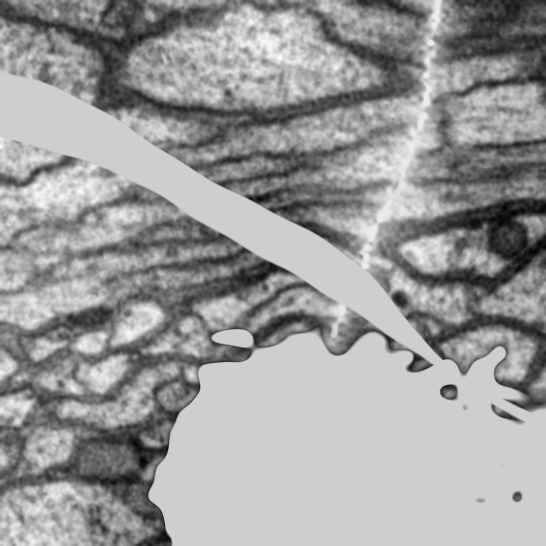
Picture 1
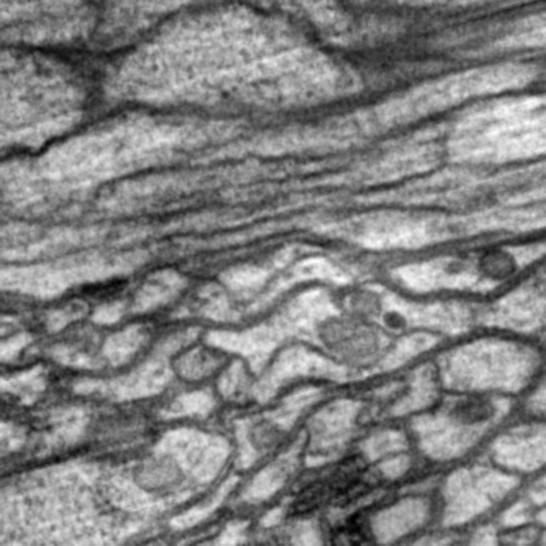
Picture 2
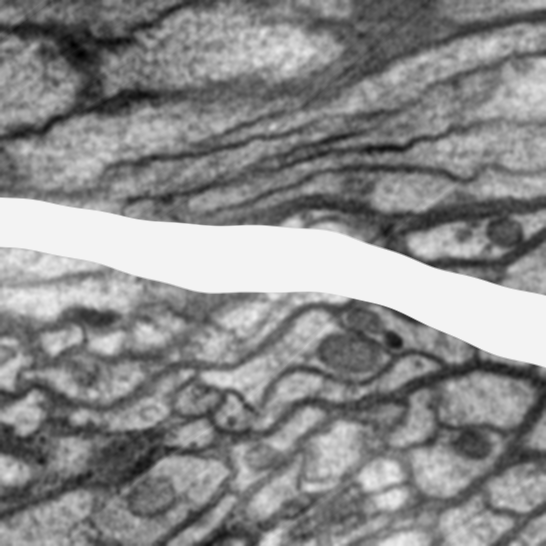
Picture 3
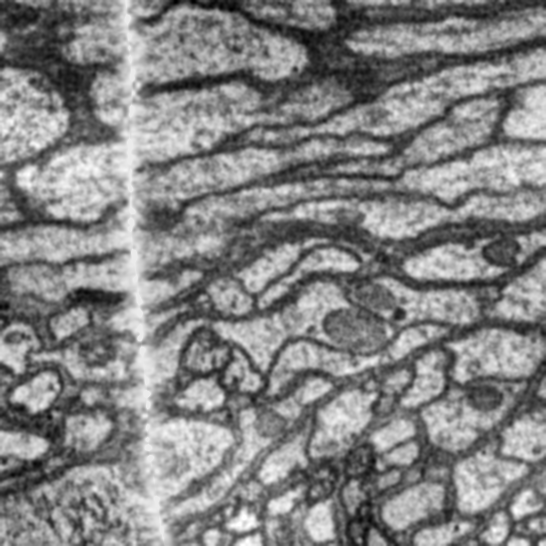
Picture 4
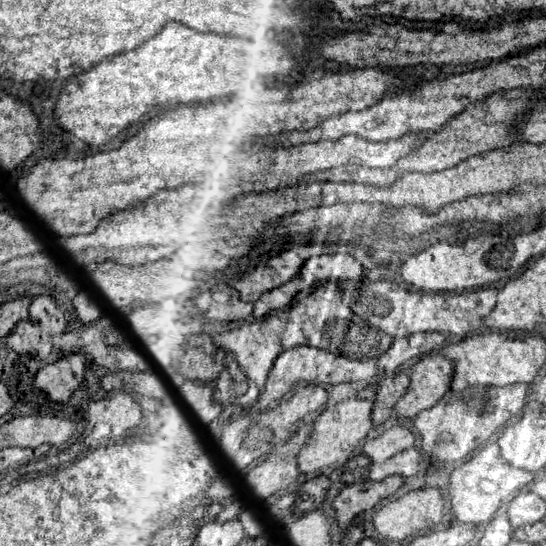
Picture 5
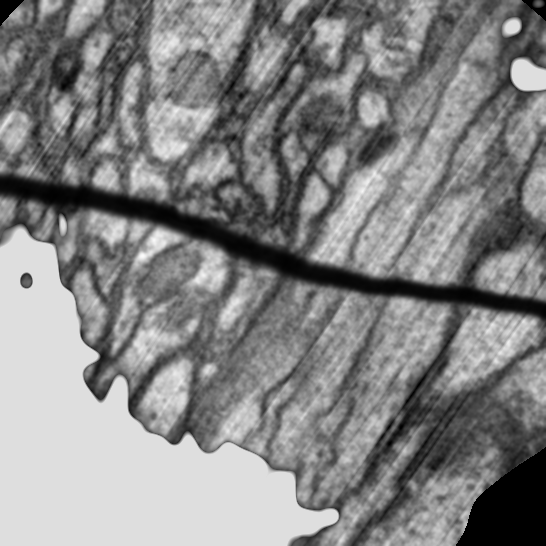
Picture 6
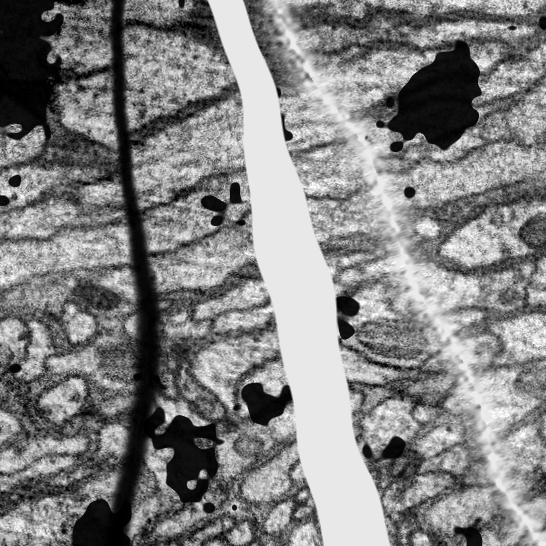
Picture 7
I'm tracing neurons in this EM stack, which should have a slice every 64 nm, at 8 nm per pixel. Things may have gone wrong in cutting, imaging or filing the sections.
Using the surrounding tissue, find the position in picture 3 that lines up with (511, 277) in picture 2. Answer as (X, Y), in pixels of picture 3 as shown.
(517, 246)

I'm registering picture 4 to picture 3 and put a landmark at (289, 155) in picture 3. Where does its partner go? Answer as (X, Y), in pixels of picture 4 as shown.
(282, 173)

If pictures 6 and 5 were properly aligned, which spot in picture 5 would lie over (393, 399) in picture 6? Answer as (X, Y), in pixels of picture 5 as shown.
(303, 88)

